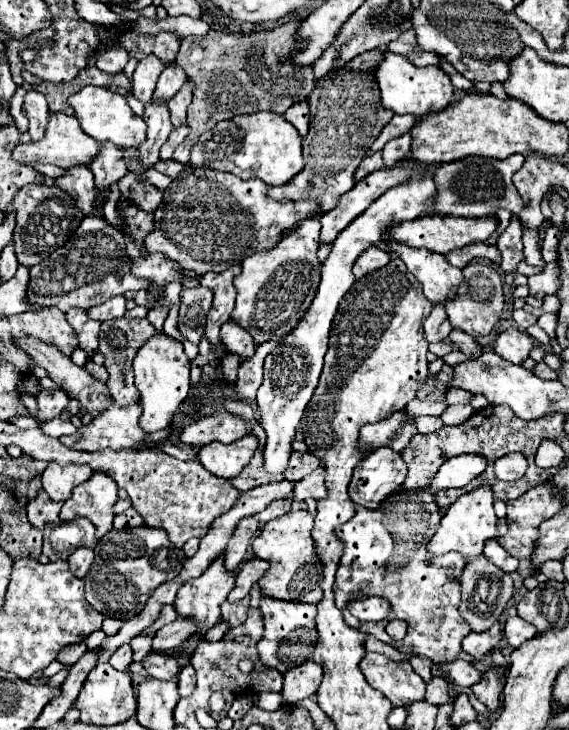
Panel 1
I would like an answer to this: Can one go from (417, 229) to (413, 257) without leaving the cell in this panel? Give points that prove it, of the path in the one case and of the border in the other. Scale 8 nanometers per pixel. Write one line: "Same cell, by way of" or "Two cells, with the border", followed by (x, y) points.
Two cells, with the border (388, 240), (400, 242), (400, 244), (405, 244), (406, 246), (411, 246), (412, 248), (425, 248), (426, 250), (437, 252), (441, 255), (445, 255)

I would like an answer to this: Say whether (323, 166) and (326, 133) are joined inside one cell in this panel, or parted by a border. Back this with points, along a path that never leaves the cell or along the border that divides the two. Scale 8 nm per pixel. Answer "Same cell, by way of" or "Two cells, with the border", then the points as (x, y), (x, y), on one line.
Same cell, by way of (319, 150)

